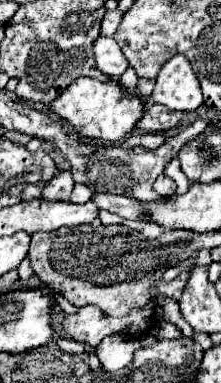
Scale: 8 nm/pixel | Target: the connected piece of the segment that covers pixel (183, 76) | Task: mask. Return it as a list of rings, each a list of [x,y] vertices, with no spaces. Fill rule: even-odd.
[[[174,55],[160,69],[150,97],[172,111],[196,111],[202,105],[200,83],[184,55]]]

